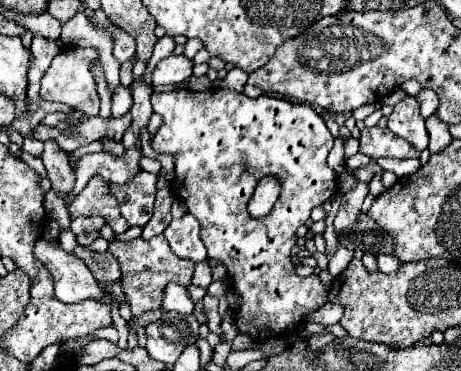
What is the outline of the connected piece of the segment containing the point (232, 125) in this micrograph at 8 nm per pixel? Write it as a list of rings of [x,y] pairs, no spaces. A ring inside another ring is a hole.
[[[179,89],[171,93],[153,93],[151,103],[153,111],[163,117],[163,123],[153,137],[153,149],[157,153],[169,153],[175,159],[175,179],[171,189],[201,223],[201,241],[207,247],[209,259],[221,261],[227,267],[231,287],[241,297],[239,307],[233,311],[237,331],[249,335],[253,341],[265,341],[269,337],[279,337],[289,329],[297,329],[307,321],[307,315],[329,301],[329,291],[319,277],[299,277],[291,261],[297,229],[309,219],[311,209],[321,207],[337,193],[337,175],[327,165],[327,155],[335,139],[323,117],[309,105],[289,103],[271,95],[251,99],[231,89],[207,89],[201,93]],[[263,175],[277,175],[283,189],[271,213],[253,219],[247,211],[247,203],[253,195],[253,187]]]

